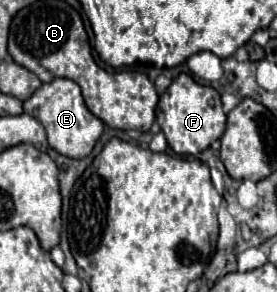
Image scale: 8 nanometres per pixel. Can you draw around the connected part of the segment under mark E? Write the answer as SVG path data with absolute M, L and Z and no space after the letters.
M52 79L50 83L42 83L24 101L24 113L36 117L44 125L48 133L48 145L52 149L72 159L82 159L90 155L94 143L104 131L104 123L88 111L80 87L70 79Z

